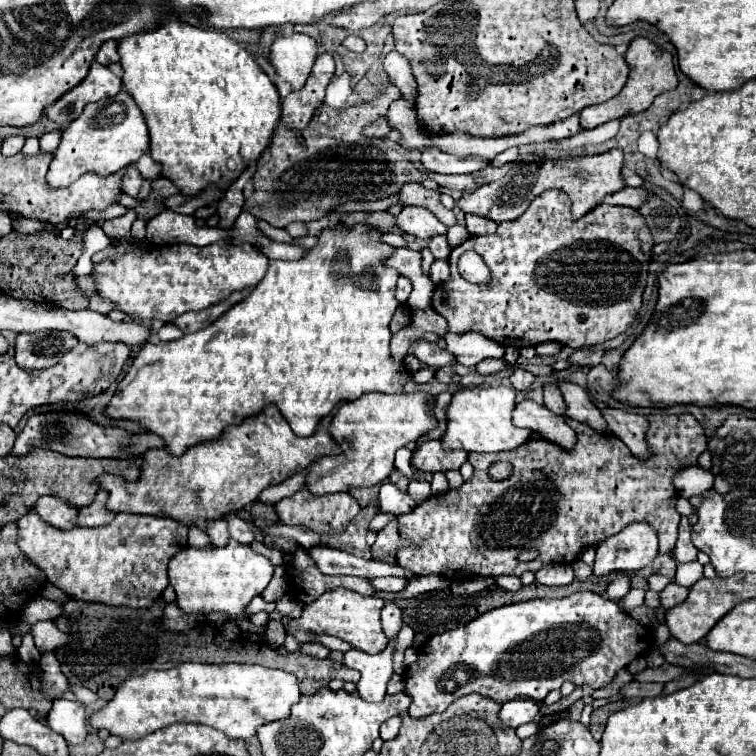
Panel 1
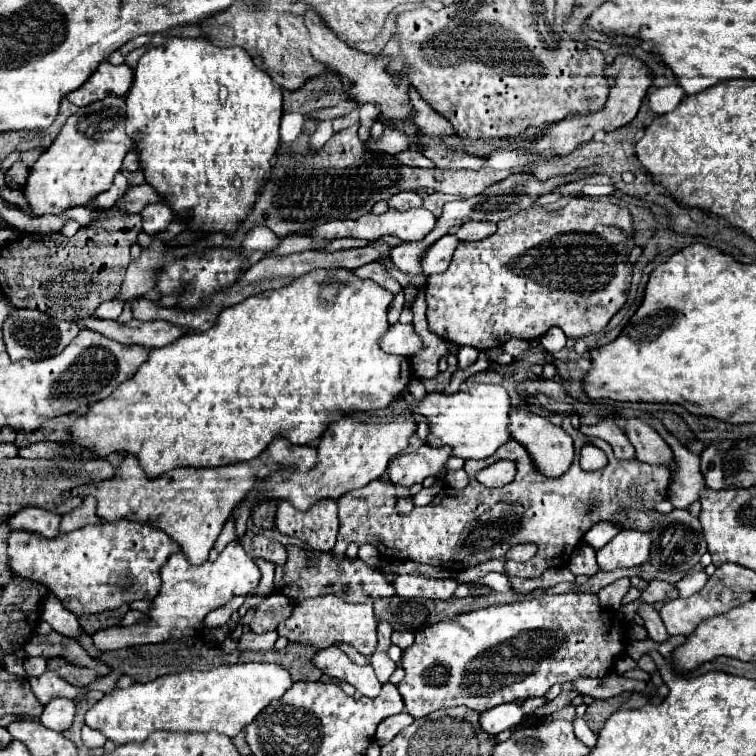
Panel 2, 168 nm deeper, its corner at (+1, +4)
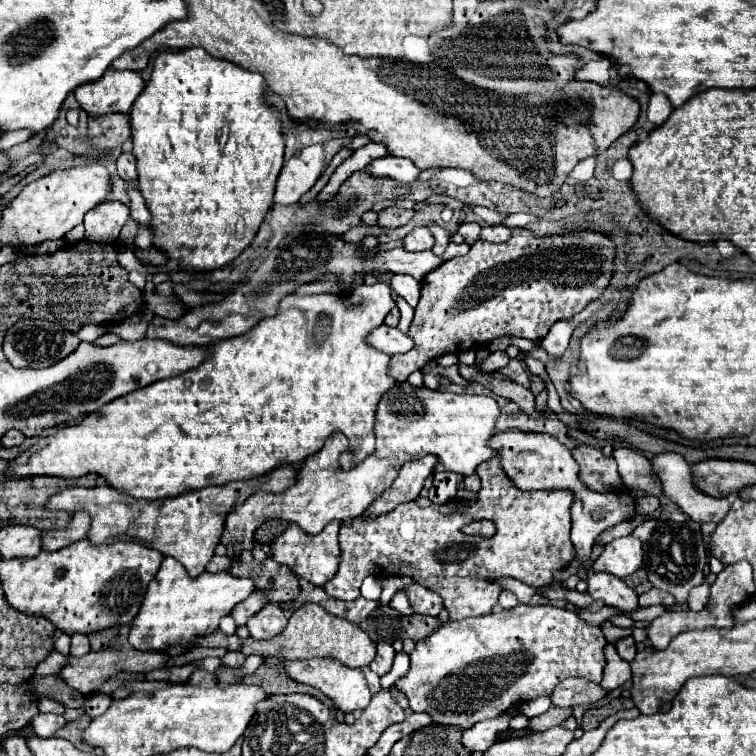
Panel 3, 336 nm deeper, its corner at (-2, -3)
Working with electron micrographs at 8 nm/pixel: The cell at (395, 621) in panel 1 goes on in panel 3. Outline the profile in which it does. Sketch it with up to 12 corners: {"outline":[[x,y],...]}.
{"outline":[[377,644],[377,656],[369,668],[383,676],[391,670],[395,650]]}

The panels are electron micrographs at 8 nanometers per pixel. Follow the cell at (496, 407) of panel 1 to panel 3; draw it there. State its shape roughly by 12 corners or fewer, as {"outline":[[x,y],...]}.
{"outline":[[397,382],[379,400],[375,456],[433,454],[475,474],[499,406]]}

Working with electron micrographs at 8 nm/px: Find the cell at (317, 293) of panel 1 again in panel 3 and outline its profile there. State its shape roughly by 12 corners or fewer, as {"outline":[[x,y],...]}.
{"outline":[[383,282],[273,318],[21,452],[143,500],[375,450]]}

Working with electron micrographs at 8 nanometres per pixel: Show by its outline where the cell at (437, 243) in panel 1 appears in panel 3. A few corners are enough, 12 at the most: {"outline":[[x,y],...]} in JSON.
{"outline":[[461,224],[459,232],[471,246],[477,242],[477,224]]}

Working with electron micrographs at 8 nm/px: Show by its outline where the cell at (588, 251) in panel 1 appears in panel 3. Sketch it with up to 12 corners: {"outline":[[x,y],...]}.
{"outline":[[599,232],[477,240],[423,278],[389,376],[499,336],[543,340],[601,296]]}

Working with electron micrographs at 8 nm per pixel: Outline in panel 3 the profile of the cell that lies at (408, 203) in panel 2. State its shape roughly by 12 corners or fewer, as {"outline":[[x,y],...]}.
{"outline":[[399,206],[379,212],[377,226],[393,230],[415,214]]}

